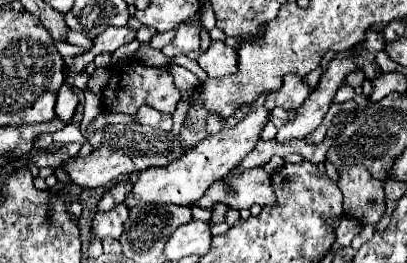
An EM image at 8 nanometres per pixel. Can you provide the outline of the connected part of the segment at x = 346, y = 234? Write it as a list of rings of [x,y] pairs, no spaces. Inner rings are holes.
[[[345,216],[336,229],[336,241],[343,247],[350,246],[353,238],[362,230],[362,224],[357,224],[355,219]]]

